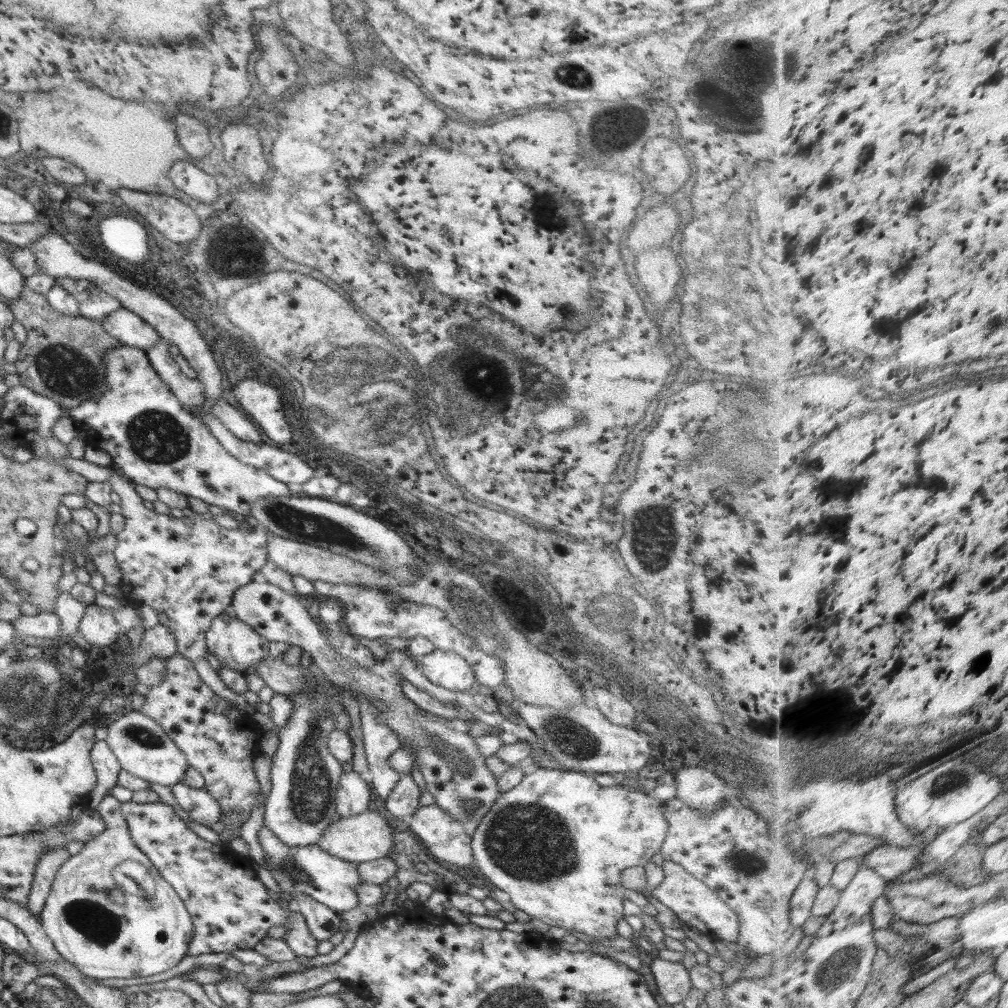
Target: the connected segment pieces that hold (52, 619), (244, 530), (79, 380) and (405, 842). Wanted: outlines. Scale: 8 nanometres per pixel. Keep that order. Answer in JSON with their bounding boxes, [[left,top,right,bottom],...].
[[11,612,60,640],[108,465,268,715],[7,284,121,408],[388,829,470,894]]

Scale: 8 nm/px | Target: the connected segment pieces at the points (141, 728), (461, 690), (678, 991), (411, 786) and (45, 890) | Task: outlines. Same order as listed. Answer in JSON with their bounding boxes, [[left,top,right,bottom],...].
[[105,711,189,787],[415,649,477,699],[651,955,693,1005],[383,774,420,820],[27,846,70,914]]

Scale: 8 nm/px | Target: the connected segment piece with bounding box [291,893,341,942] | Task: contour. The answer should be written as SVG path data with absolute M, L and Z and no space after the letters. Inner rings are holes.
M292 893L292 905L304 915L310 934L318 942L328 940L340 931L341 920L337 913L325 904L314 900L309 894Z

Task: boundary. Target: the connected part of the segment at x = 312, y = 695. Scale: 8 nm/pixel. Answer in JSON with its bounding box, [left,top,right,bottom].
[263,691,343,846]

